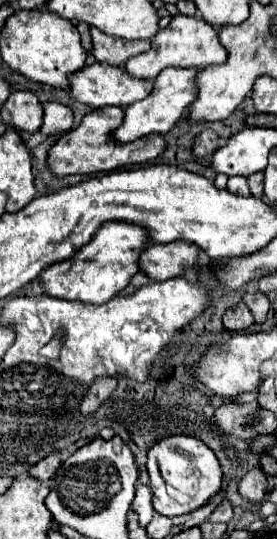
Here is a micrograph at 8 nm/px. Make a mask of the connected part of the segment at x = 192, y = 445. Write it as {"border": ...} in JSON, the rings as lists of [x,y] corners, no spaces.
{"border":[[[186,435],[166,437],[148,451],[148,475],[154,509],[166,517],[190,513],[222,489],[222,469],[216,455],[200,439]]]}

